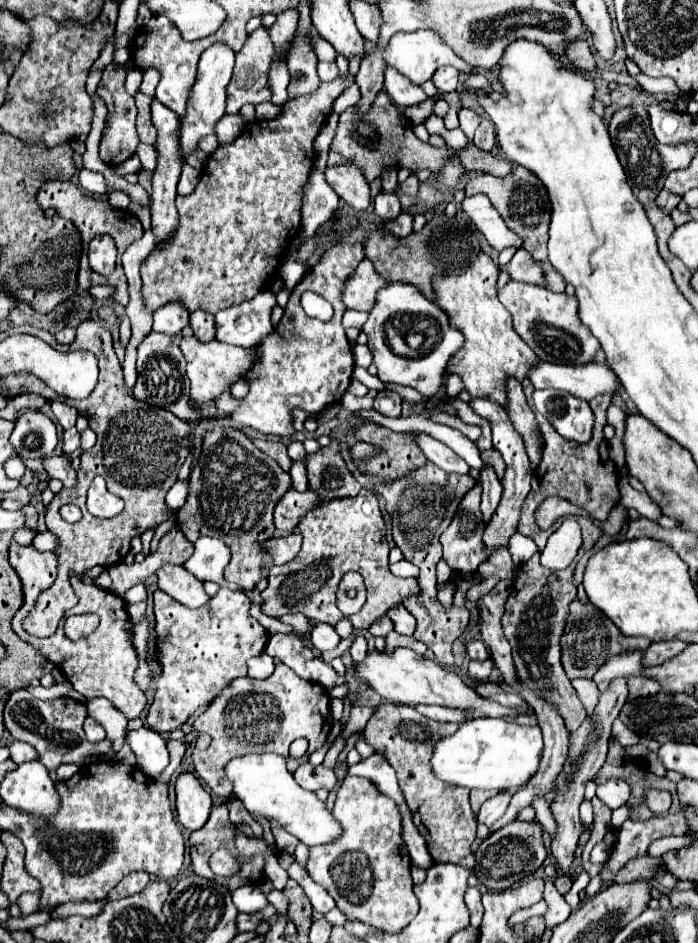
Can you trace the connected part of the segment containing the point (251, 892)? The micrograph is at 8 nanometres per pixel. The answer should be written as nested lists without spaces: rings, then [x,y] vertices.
[[[244,885],[236,891],[232,891],[232,901],[240,913],[254,913],[268,905],[264,893],[254,885]]]

